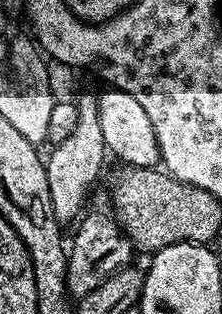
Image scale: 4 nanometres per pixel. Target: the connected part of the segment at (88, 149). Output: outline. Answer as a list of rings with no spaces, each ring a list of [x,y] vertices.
[[[79,95],[76,100],[78,107],[78,125],[64,142],[53,145],[49,150],[50,157],[45,157],[45,166],[48,176],[48,187],[51,190],[52,210],[56,214],[59,225],[73,225],[83,215],[87,207],[86,195],[90,187],[102,172],[102,163],[108,160],[104,134],[100,131],[98,121],[98,102],[93,95]]]

